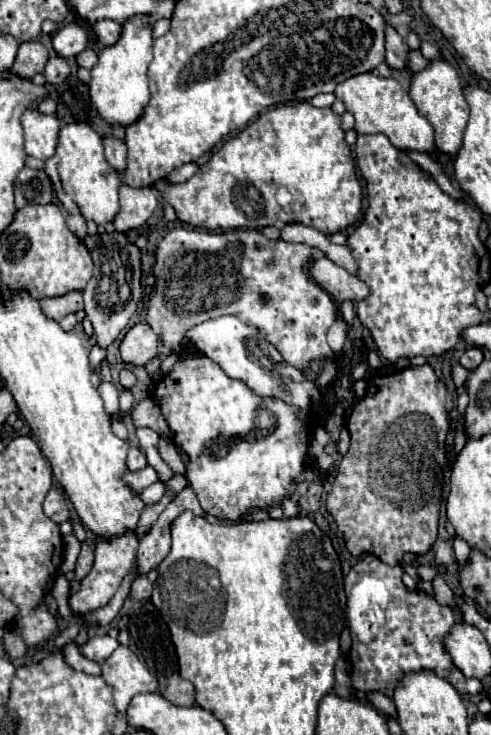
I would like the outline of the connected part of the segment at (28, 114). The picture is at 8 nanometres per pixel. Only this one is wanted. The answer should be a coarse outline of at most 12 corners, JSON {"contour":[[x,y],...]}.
{"contour":[[25,110],[25,150],[47,160],[55,154],[59,120]]}

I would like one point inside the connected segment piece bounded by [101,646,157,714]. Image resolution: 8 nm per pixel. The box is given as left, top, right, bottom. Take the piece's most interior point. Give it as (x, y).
(122, 669)

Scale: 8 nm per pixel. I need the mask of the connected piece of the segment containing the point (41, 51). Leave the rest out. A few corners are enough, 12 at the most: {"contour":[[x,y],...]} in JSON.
{"contour":[[31,40],[19,46],[11,70],[21,78],[43,72],[47,48]]}

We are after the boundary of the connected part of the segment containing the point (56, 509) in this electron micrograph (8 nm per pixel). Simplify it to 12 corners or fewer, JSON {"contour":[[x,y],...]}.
{"contour":[[51,488],[43,510],[53,522],[69,520],[63,494]]}

